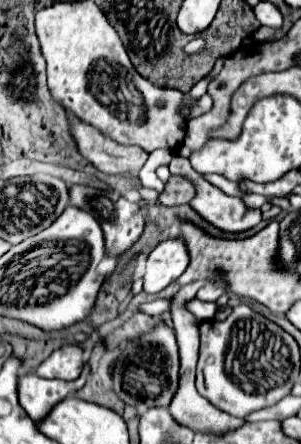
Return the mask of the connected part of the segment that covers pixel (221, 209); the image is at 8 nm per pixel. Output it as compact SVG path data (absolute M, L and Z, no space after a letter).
M174 156L172 162L168 164L168 168L170 168L170 174L186 176L186 178L190 178L190 180L196 184L196 196L190 200L190 206L192 206L204 220L208 220L210 224L214 224L216 228L220 228L220 230L224 230L224 232L244 232L244 230L248 230L248 228L254 228L254 226L262 220L262 210L260 210L260 208L248 208L242 198L228 196L228 194L224 194L218 186L212 186L210 182L206 182L202 176L198 176L198 174L192 170L188 158Z

